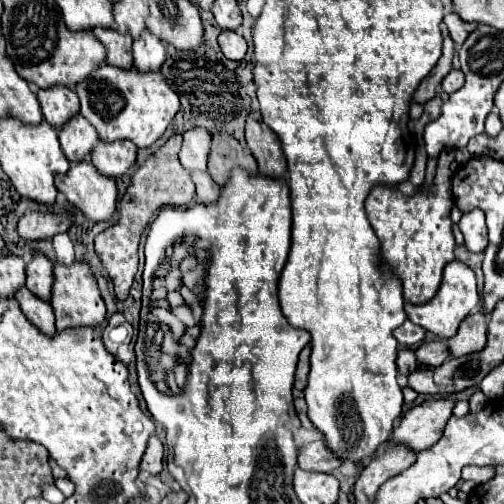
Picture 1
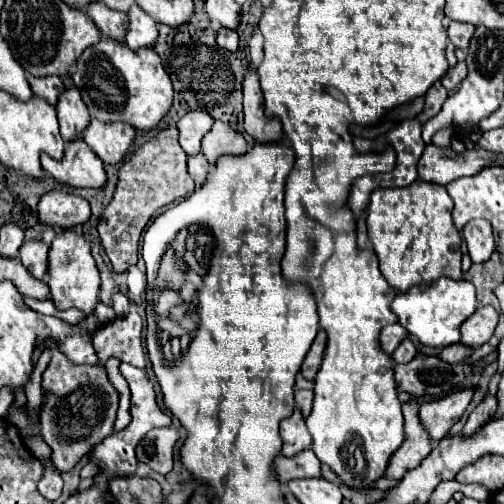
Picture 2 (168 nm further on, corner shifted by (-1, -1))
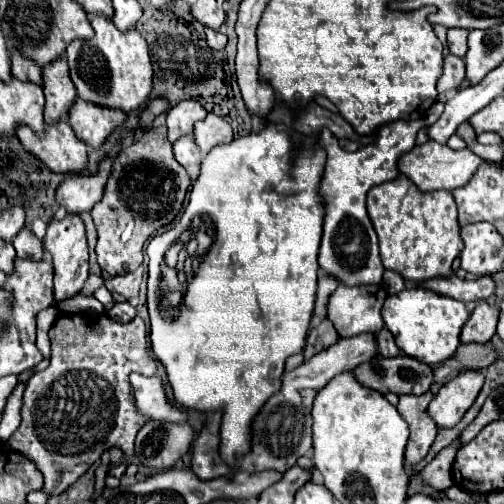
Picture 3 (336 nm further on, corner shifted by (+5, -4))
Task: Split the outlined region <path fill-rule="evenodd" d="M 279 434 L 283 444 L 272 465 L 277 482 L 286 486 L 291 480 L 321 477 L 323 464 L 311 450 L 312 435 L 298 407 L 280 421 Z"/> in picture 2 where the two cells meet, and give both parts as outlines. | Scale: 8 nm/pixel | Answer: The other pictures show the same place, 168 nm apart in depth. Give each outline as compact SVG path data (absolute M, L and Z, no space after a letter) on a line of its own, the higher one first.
M294 407L291 416L280 421L279 434L283 443L280 455L284 457L311 449L312 435L308 431L305 416L298 407Z
M307 449L291 457L278 455L272 469L277 482L286 486L291 480L321 477L322 466L314 451Z

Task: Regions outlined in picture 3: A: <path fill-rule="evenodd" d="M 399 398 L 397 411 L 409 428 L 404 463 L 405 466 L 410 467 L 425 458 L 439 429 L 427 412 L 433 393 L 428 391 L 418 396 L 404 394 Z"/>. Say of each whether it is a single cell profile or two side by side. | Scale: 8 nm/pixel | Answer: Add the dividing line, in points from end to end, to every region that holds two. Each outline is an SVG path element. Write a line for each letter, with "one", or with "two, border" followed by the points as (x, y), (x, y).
A: one

